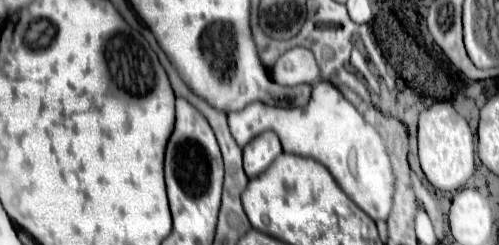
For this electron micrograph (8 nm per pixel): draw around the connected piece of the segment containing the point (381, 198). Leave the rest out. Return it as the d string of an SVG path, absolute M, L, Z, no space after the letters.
M296 47L296 49L290 49L286 51L284 55L278 57L278 61L274 63L274 67L268 71L270 79L278 85L302 85L302 83L308 83L312 87L312 95L310 95L310 101L308 105L302 109L280 109L280 107L270 107L266 103L260 103L260 101L254 101L250 105L246 105L242 111L230 111L228 113L228 127L230 127L230 133L234 137L234 141L244 147L250 139L254 139L256 135L272 129L278 137L280 137L280 143L282 143L282 149L286 153L296 153L296 155L302 155L302 157L312 157L316 161L320 161L328 171L330 175L334 177L334 181L340 185L340 189L374 221L380 221L380 219L388 219L388 213L390 213L390 207L392 207L392 169L390 169L390 159L388 159L388 153L386 153L386 147L380 139L380 135L376 133L376 129L364 121L364 117L356 111L356 107L332 85L328 83L326 79L322 79L320 75L320 67L314 59L314 53L306 47Z

